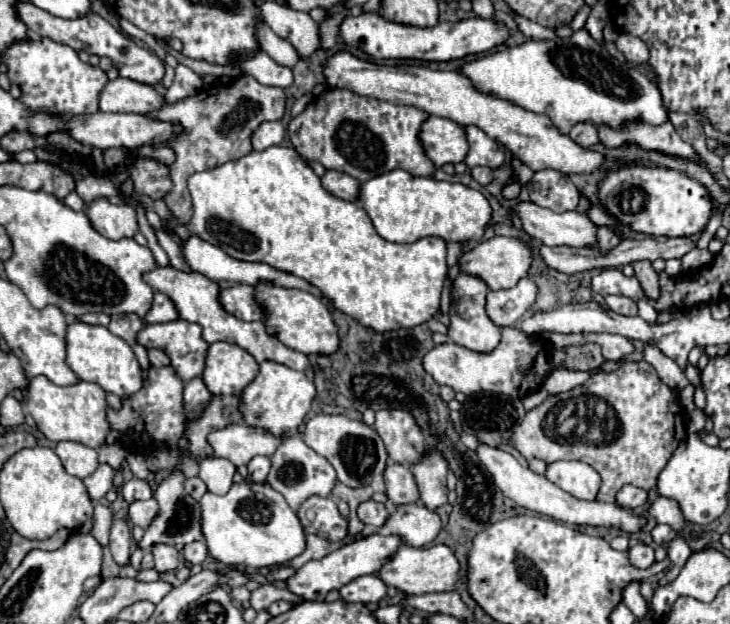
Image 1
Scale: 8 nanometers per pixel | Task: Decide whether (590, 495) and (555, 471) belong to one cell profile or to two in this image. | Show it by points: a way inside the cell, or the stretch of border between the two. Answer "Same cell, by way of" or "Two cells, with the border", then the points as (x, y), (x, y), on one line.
Same cell, by way of (588, 495), (576, 473)

